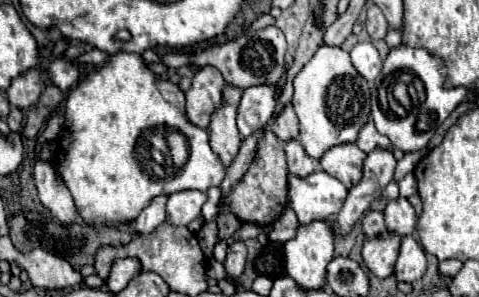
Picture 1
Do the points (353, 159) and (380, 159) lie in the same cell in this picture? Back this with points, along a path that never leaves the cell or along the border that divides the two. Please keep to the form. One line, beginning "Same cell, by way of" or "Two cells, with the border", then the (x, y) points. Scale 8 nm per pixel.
Two cells, with the border (348, 189), (354, 188), (361, 181), (361, 178), (363, 177), (363, 166), (365, 160), (367, 159), (367, 153)

